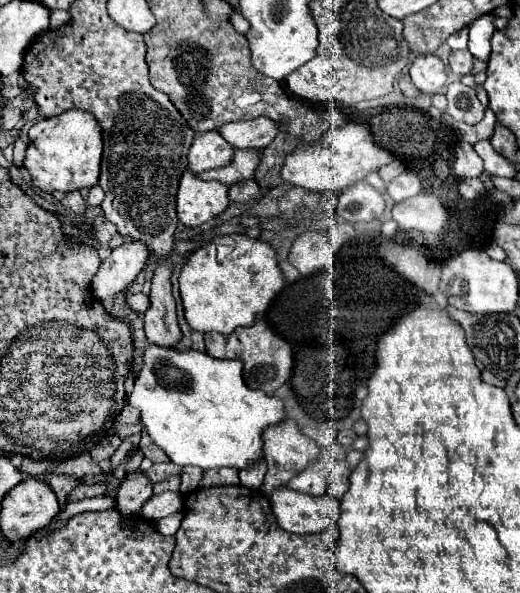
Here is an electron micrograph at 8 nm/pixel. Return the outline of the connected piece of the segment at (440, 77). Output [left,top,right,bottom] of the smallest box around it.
[410,55,446,95]

